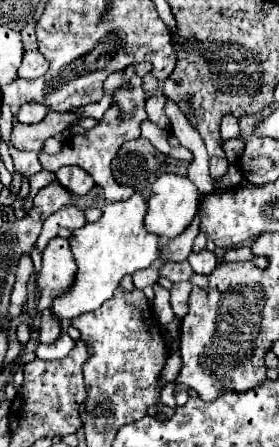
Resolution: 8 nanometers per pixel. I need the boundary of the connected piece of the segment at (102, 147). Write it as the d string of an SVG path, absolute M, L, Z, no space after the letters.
M133 76L131 78L131 88L129 90L121 90L115 94L113 98L113 104L111 108L105 112L103 120L99 126L87 130L83 136L73 136L71 140L65 140L63 144L63 150L61 154L55 154L55 156L39 156L39 162L43 168L47 170L57 170L61 166L79 166L83 170L87 170L95 184L97 186L103 186L105 188L105 198L107 200L125 200L129 198L133 192L125 192L125 188L121 188L115 180L113 180L113 172L111 172L111 162L113 158L117 156L119 148L127 142L127 140L135 140L141 136L141 122L147 118L147 112L145 112L145 92L141 88L141 78L139 76Z

